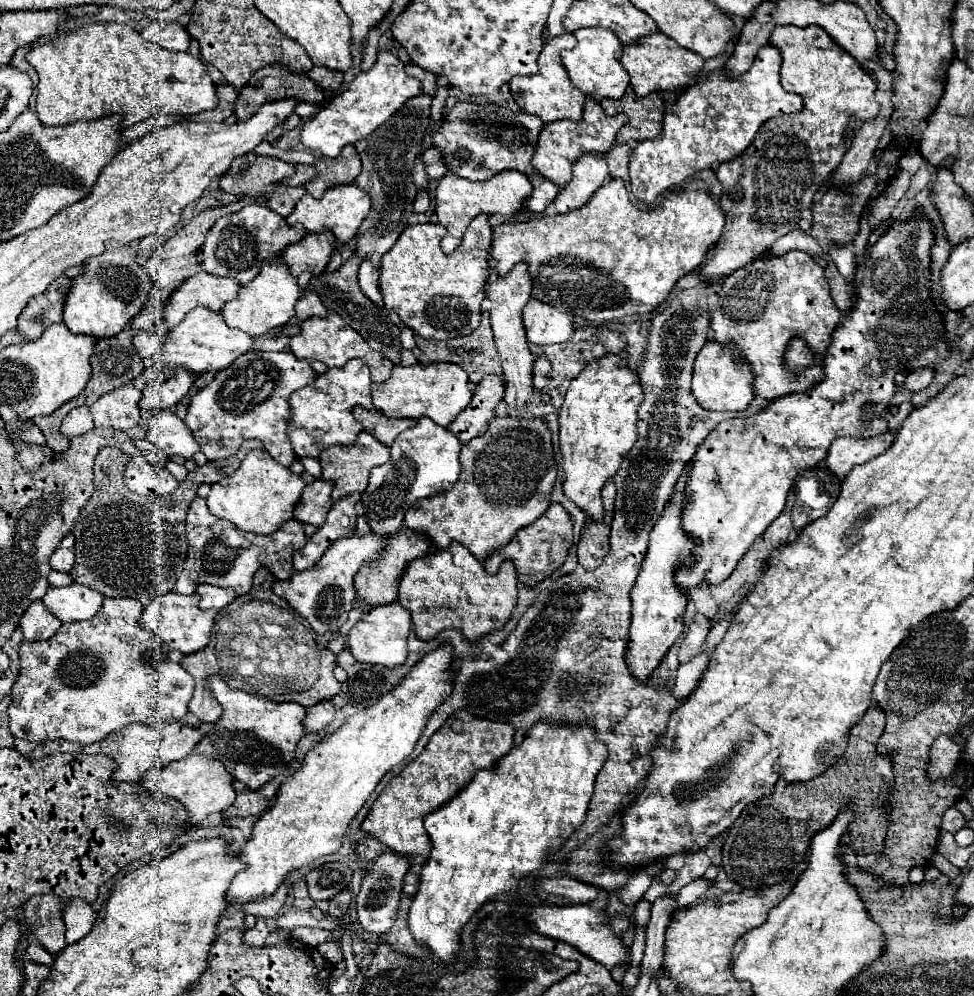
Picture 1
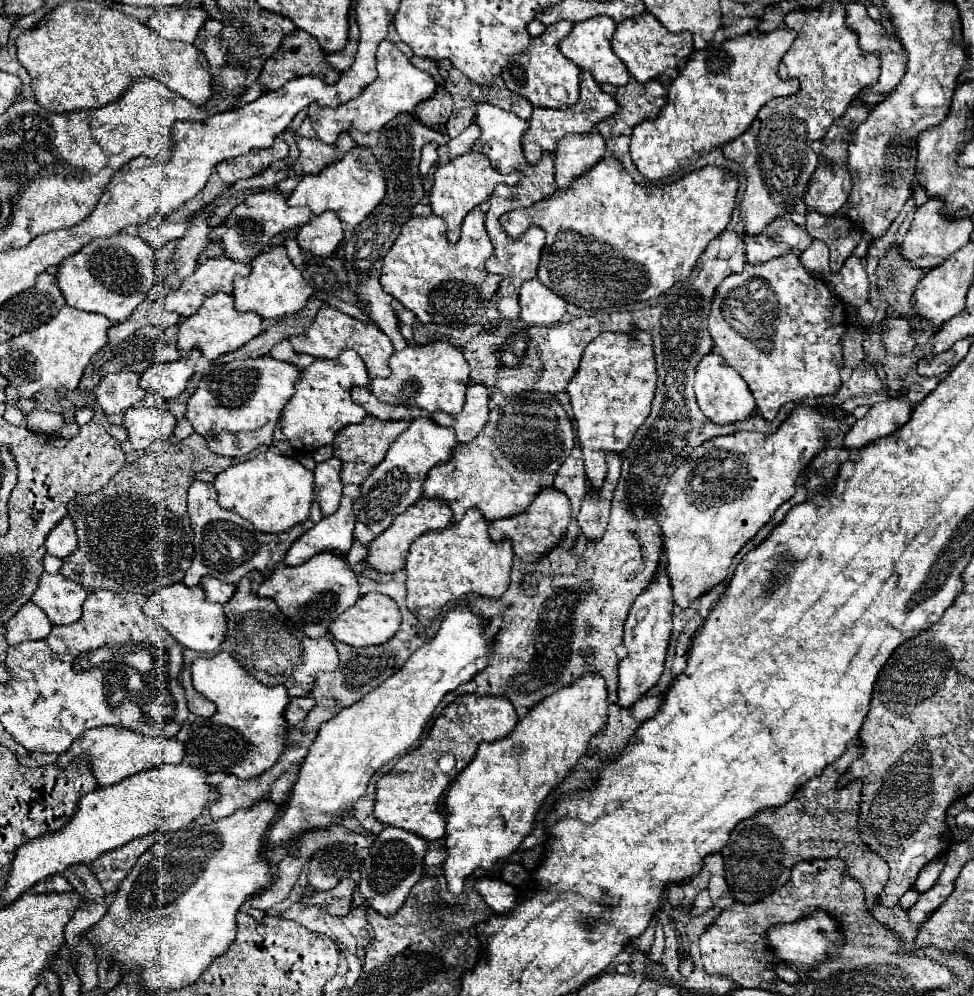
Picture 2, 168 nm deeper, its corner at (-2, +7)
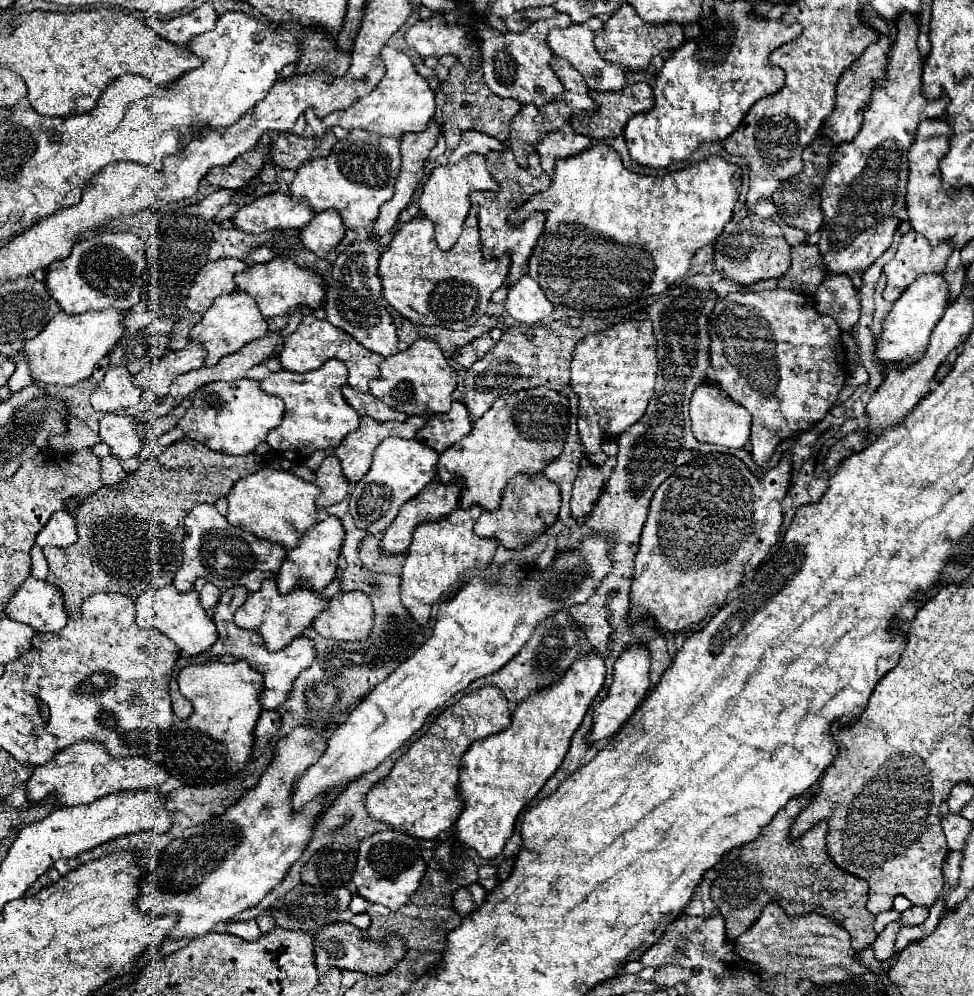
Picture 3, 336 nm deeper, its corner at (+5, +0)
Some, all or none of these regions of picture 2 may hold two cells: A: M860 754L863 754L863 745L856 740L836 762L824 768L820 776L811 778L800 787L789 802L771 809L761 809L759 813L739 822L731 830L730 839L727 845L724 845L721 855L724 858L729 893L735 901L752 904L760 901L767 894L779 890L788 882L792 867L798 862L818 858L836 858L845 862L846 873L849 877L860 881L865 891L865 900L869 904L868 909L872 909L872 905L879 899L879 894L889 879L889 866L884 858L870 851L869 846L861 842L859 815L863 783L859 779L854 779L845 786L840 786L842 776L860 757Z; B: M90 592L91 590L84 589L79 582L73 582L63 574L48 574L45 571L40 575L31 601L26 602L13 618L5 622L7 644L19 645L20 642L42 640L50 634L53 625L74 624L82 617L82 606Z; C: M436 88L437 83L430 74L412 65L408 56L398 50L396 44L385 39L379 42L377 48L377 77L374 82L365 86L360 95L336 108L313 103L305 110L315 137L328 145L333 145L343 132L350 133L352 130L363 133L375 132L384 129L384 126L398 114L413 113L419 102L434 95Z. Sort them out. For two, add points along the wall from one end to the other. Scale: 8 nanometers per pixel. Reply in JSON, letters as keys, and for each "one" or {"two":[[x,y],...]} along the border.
{"A":"one","B":{"two":[[31,601],[46,614],[48,621],[52,625]]},"C":"one"}

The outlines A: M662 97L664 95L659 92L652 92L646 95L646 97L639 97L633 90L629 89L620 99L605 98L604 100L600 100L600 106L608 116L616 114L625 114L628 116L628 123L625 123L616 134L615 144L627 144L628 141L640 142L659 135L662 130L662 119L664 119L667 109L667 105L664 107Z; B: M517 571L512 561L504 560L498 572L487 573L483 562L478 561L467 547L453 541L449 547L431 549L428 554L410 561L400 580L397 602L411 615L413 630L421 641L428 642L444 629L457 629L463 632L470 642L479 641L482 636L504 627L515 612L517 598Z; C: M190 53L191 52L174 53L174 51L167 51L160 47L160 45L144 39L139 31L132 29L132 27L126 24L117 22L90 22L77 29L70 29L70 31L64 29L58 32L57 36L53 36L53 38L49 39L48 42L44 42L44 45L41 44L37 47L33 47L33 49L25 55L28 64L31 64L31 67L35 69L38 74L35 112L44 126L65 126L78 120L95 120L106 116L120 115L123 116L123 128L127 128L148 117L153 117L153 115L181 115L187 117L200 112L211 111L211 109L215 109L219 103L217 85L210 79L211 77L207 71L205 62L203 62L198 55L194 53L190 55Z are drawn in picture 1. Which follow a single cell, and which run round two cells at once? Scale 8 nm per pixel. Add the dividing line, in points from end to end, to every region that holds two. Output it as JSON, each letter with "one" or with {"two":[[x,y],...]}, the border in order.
{"A":"one","B":"one","C":"one"}

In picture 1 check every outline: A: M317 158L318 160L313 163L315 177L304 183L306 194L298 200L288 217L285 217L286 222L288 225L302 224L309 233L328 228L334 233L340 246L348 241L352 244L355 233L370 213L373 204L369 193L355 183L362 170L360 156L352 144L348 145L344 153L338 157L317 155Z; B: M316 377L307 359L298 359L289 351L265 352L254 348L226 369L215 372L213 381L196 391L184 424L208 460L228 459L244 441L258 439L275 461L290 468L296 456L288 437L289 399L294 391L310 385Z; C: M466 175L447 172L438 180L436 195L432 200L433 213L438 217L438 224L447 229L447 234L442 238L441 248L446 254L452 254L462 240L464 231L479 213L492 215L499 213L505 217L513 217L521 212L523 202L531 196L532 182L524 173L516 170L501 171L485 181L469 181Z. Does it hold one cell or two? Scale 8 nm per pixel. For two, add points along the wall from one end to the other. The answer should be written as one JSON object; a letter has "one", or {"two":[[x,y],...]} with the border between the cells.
{"A":{"two":[[354,182],[334,184],[318,198],[306,192]]},"B":"one","C":"one"}

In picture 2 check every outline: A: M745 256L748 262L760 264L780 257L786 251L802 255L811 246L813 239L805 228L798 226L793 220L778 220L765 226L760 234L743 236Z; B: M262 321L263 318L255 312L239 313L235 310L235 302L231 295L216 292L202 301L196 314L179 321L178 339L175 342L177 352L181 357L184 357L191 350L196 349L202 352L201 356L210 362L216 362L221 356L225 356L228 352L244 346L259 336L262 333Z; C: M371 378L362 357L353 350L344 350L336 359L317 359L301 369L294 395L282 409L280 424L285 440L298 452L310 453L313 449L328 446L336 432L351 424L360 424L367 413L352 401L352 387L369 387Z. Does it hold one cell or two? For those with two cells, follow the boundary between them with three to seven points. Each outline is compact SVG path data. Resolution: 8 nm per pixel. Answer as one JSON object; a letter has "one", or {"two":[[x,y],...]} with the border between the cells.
{"A":"one","B":"one","C":"one"}

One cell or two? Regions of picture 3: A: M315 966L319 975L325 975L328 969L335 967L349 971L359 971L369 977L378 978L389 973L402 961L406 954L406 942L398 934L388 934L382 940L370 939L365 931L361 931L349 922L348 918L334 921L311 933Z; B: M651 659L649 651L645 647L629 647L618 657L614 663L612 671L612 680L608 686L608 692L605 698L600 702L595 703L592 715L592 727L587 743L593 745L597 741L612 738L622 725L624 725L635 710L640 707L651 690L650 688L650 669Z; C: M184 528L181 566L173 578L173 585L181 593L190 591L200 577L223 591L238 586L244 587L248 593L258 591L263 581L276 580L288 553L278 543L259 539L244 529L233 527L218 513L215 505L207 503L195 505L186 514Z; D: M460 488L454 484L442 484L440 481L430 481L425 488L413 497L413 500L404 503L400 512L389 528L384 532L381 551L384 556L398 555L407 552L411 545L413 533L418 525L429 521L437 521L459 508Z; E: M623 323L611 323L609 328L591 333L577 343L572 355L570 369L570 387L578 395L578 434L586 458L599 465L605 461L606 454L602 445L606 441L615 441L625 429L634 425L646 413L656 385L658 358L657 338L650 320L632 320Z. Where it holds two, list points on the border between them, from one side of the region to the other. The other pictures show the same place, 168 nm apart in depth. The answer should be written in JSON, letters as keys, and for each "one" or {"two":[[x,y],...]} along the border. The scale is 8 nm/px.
{"A":"one","B":"one","C":"one","D":"one","E":"one"}

